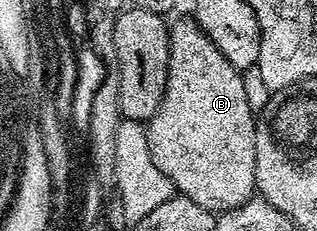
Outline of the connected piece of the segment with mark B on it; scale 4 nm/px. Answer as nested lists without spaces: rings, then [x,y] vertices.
[[[191,16],[180,17],[168,26],[170,59],[166,75],[166,91],[156,114],[146,122],[150,159],[158,171],[172,181],[173,190],[186,199],[194,199],[198,207],[206,207],[214,215],[253,200],[256,193],[256,160],[254,139],[258,124],[246,101],[243,75],[214,47],[200,25]]]

